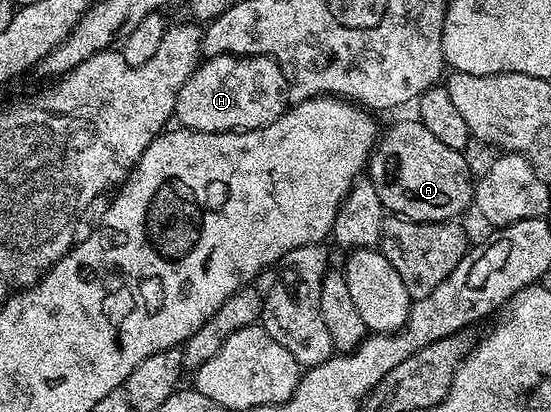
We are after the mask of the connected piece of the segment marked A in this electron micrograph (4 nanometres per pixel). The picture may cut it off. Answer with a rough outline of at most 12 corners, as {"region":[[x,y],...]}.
{"region":[[418,120],[379,135],[366,174],[389,215],[446,222],[474,173]]}

